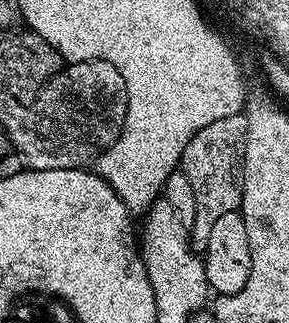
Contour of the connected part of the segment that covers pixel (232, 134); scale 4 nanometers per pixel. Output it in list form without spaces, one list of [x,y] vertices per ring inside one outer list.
[[[240,112],[228,115],[228,119],[216,119],[216,123],[208,123],[208,127],[200,127],[188,147],[184,147],[180,172],[188,175],[192,195],[196,195],[196,211],[194,221],[188,226],[188,238],[191,249],[198,255],[205,254],[212,226],[223,215],[237,213],[242,208],[242,168],[247,139],[248,119],[245,112]]]

